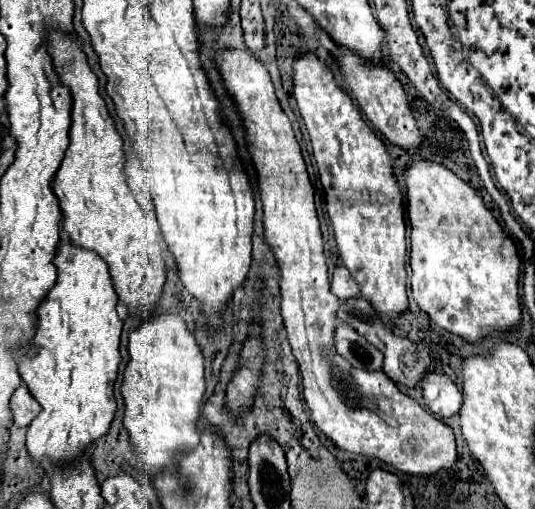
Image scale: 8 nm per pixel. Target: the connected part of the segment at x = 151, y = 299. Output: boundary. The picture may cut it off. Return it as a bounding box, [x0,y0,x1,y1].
[49,36,167,316]

